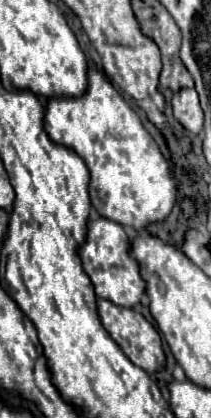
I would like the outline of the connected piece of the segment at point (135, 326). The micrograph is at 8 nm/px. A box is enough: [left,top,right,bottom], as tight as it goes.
[97,299,165,373]

